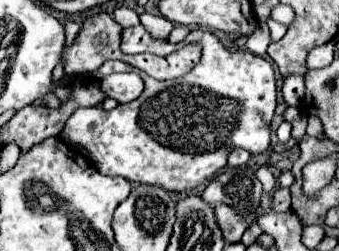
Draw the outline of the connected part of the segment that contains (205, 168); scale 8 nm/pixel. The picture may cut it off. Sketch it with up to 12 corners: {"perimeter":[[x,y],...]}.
{"perimeter":[[191,31],[202,57],[64,135],[100,173],[166,191],[268,149],[276,79],[264,57]]}

